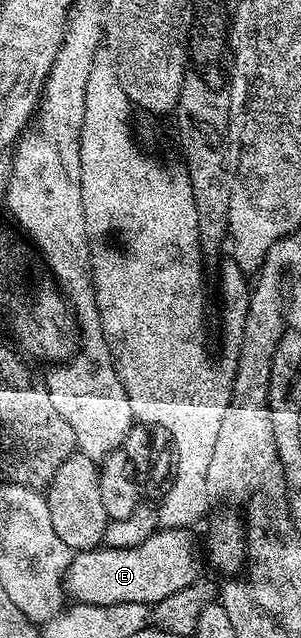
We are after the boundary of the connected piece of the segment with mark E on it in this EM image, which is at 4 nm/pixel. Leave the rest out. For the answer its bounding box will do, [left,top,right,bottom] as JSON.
[64,528,204,607]

